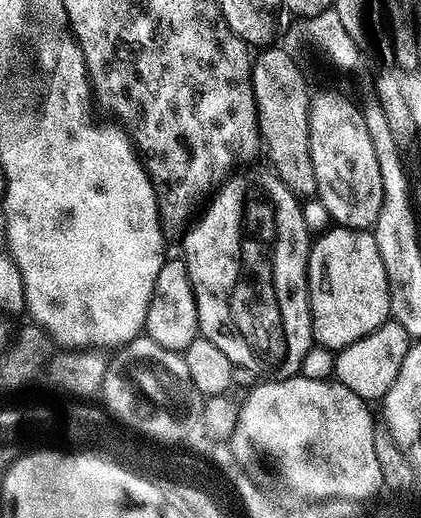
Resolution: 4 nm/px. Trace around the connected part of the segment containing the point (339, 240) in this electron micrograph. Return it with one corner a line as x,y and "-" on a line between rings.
341,226
327,228
310,245
310,265
306,267
306,274
310,281
310,321
314,339
321,347
347,348
391,319
390,283
388,274
384,274
384,258
380,258
380,246
376,246
373,231

